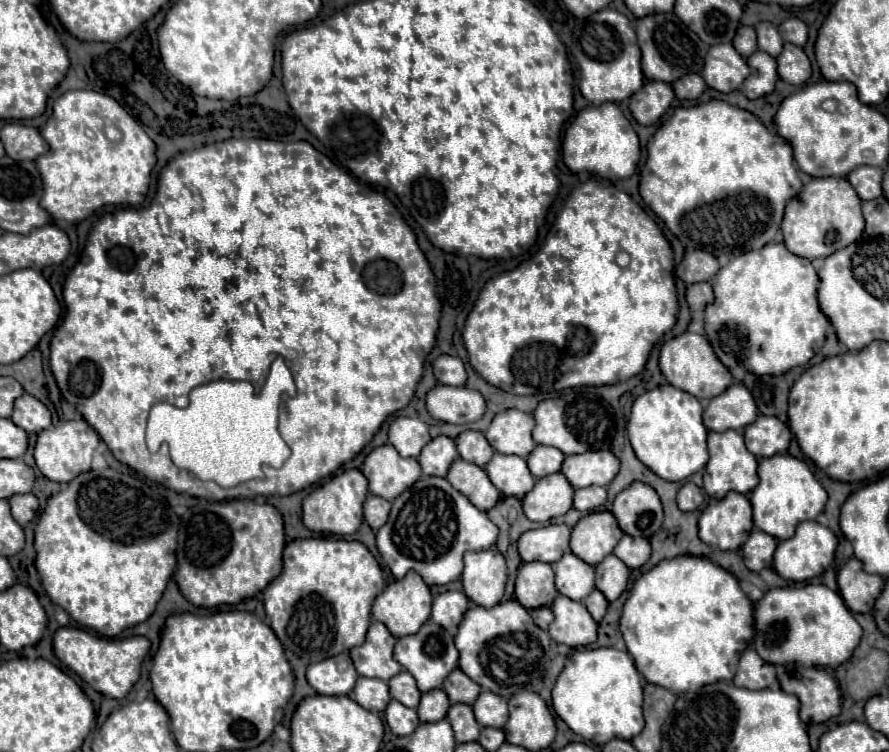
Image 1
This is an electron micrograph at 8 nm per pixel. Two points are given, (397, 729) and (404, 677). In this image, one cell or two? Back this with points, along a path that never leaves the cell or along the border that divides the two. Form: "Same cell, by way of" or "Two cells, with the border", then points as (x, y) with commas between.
Two cells, with the border (391, 699), (396, 699), (396, 701), (399, 701), (400, 703), (402, 703), (402, 705), (417, 710)

